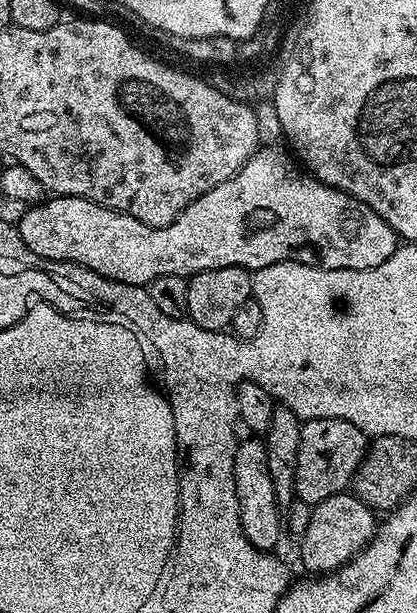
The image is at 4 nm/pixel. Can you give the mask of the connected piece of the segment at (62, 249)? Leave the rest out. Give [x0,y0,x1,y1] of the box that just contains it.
[18,147,398,287]

